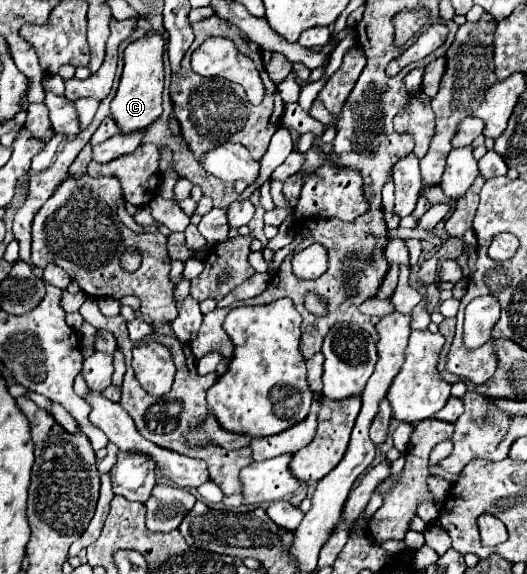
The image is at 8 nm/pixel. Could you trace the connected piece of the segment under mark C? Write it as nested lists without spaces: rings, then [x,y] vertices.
[[[148,33],[144,39],[130,43],[124,51],[124,73],[116,97],[110,103],[110,117],[114,119],[120,133],[128,135],[134,131],[148,129],[162,115],[162,89],[164,89],[164,39],[160,33]]]

